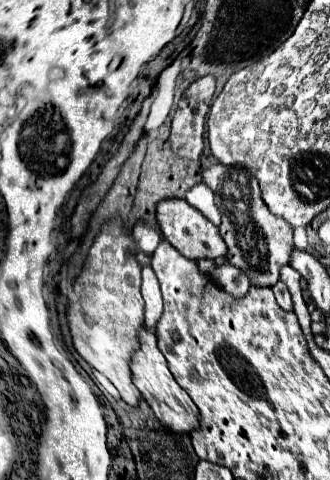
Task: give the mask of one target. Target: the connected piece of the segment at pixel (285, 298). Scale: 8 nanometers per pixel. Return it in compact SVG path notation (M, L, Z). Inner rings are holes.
M281 280L275 284L275 298L277 298L277 304L279 304L283 310L293 310L291 294L289 294L287 286L285 286Z

